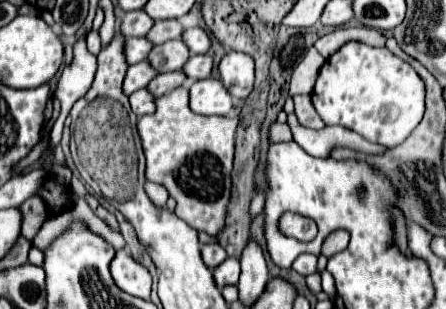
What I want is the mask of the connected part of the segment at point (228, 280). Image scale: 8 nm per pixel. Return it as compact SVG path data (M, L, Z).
M226 258L220 266L214 268L212 276L214 276L214 282L218 288L224 288L228 284L236 284L238 276L240 276L240 262L236 258Z

